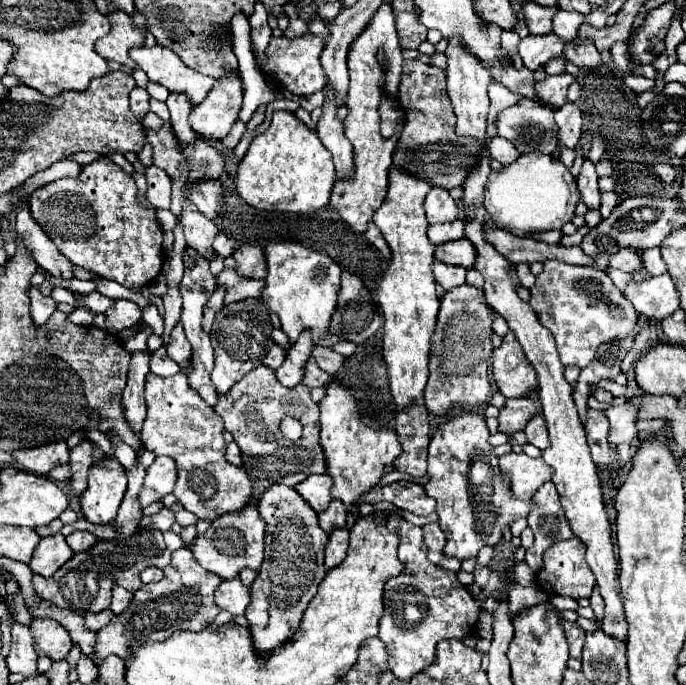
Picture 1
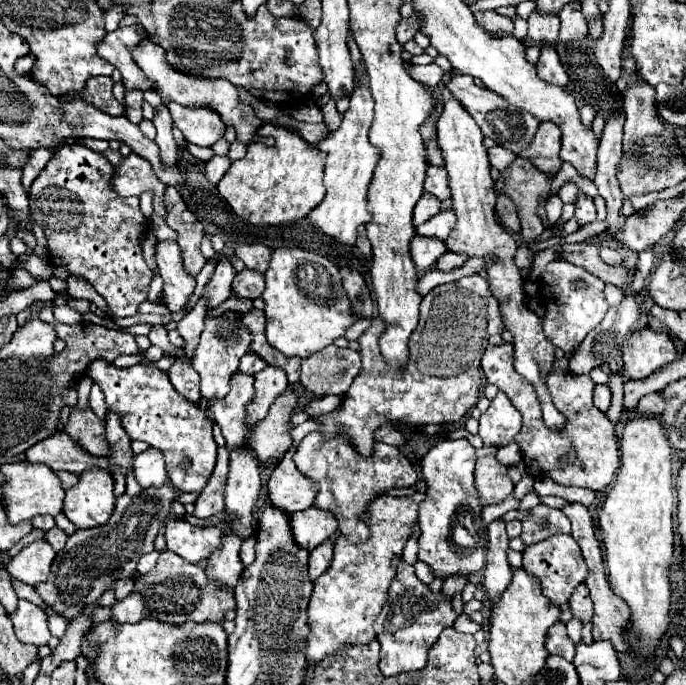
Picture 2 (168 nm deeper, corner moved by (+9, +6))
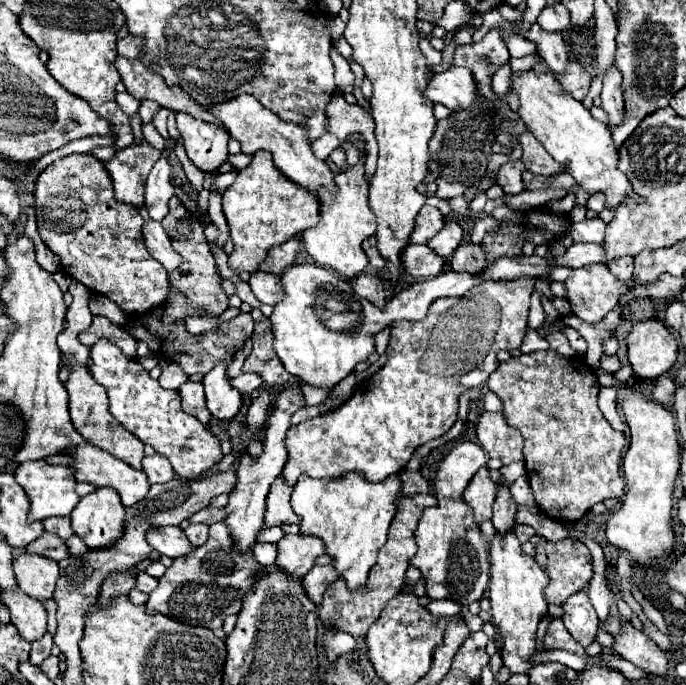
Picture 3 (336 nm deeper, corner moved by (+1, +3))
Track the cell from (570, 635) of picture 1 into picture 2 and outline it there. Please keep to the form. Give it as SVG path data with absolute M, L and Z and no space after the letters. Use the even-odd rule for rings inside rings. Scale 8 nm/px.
M557 623L553 625L553 635L547 637L547 651L551 655L559 655L567 661L573 661L575 655L575 643L569 639L567 631L565 631L565 623Z

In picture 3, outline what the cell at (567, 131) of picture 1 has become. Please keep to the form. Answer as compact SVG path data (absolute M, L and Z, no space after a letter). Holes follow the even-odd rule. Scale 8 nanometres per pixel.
M523 132L519 136L519 144L523 148L523 156L521 156L521 162L525 164L525 168L533 174L539 174L539 176L555 176L559 172L565 170L563 164L555 162L547 150L543 148L543 144L539 140L535 140L535 136L531 132Z

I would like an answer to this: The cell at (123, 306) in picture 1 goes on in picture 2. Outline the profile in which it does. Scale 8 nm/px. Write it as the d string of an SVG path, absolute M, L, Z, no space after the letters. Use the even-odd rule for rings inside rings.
M77 143L63 145L61 149L57 149L53 159L47 163L47 167L39 173L39 177L33 181L29 189L31 217L45 231L45 237L49 241L51 263L71 267L71 275L87 279L97 289L97 293L107 301L107 321L135 315L137 305L147 299L147 285L153 277L151 269L145 263L139 239L147 229L147 219L139 209L139 197L121 197L113 189L113 177L115 169L101 153L95 153L89 147Z

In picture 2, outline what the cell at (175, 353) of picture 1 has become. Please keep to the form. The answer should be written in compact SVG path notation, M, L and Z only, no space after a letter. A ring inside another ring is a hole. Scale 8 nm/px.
M177 347L177 351L181 351L181 355L171 355L173 357L173 369L169 369L169 379L173 383L173 387L187 397L193 403L199 403L201 393L197 389L199 385L199 377L197 371L193 369L191 363L187 363L185 359L185 347Z

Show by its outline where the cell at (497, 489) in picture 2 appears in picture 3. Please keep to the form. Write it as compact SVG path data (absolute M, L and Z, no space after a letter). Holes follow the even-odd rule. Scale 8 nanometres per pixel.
M479 468L463 492L463 500L473 508L473 518L477 524L481 524L483 520L491 520L493 516L491 506L495 502L495 496L497 496L497 484L489 478L487 468Z

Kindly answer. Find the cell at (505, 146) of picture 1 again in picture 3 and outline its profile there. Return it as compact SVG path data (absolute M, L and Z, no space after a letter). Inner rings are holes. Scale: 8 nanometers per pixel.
M509 160L499 168L497 174L497 184L503 188L505 194L519 194L523 192L523 182L521 182L521 172L523 172L523 162L521 160Z

